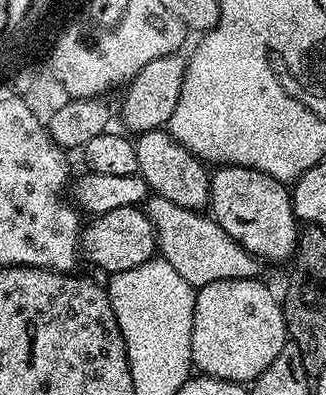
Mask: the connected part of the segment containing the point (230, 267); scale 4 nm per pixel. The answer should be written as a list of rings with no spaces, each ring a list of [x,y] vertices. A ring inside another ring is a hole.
[[[152,195],[146,201],[145,211],[155,227],[158,255],[167,260],[169,266],[173,266],[173,270],[177,270],[177,274],[181,274],[181,278],[185,278],[185,282],[189,282],[192,288],[198,290],[209,286],[209,282],[221,282],[225,278],[253,280],[260,275],[261,261],[259,257],[253,255],[249,250],[245,250],[245,246],[238,244],[229,234],[225,234],[225,230],[210,215],[185,210],[185,206],[177,206],[174,202],[169,202],[169,198],[161,198],[156,195]]]

